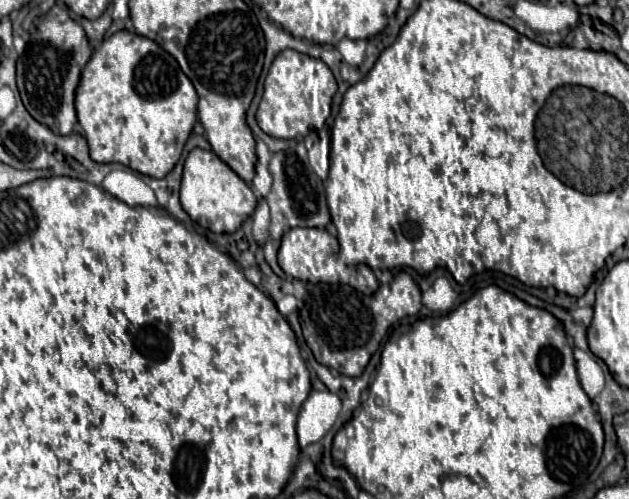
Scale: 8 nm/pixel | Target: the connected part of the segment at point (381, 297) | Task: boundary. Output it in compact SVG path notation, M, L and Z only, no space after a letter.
M401 271L387 285L373 295L363 295L351 285L327 285L317 283L307 287L307 295L301 305L301 327L309 349L315 359L331 369L337 369L343 375L359 377L369 363L369 357L379 347L387 329L393 321L399 321L409 315L417 315L421 309L421 289L411 279L409 273Z

